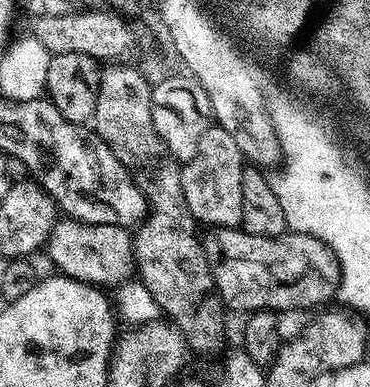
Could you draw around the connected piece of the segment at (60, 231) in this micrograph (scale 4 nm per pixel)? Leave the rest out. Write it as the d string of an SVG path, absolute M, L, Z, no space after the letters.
M58 219L49 235L48 249L50 259L57 264L56 272L72 277L74 281L83 281L98 287L116 287L122 281L130 280L135 273L133 239L130 230L123 225L92 225L76 219Z

